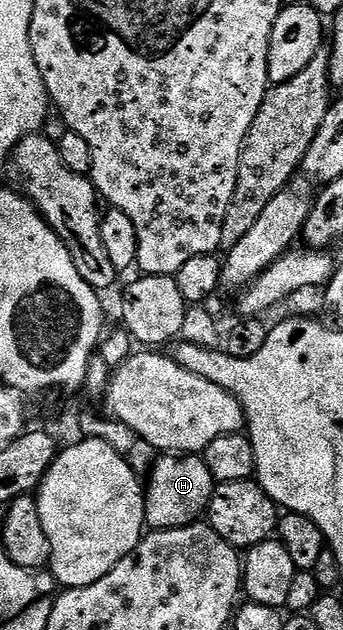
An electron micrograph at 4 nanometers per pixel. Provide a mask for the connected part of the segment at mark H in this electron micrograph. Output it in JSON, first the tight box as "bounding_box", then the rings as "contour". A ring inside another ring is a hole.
{"bounding_box":[145,454,216,531],"contour":[[[196,454],[161,455],[152,465],[148,478],[145,487],[145,523],[153,531],[180,528],[197,521],[207,511],[216,485],[203,457]]]}

